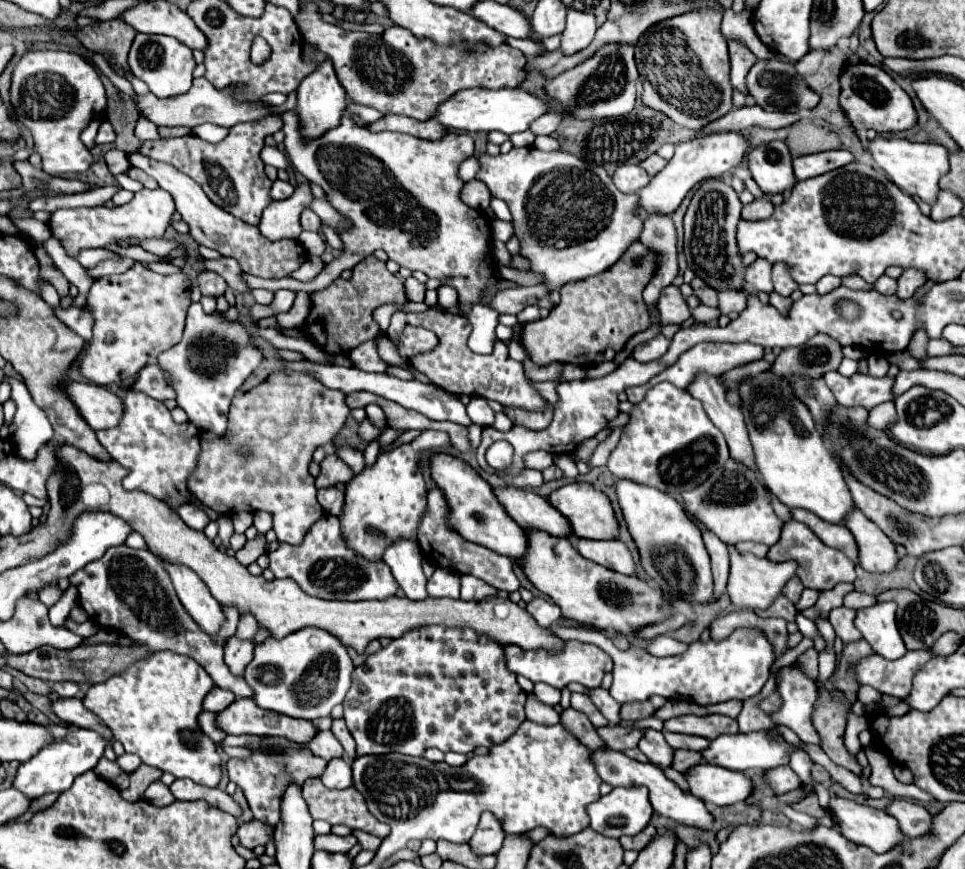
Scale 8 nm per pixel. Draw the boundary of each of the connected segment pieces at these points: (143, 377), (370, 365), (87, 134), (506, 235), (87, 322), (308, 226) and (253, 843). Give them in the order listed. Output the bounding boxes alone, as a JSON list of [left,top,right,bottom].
[[132,364,174,400],[350,332,388,372],[80,116,106,146],[492,220,514,242],[54,306,94,342],[300,208,320,232],[236,820,272,850]]

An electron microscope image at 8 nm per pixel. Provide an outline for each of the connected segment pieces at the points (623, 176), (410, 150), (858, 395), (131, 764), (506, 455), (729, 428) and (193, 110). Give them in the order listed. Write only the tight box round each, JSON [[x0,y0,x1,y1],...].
[[612,164,650,192],[243,112,498,310],[824,372,894,410],[116,754,142,774],[486,442,512,470],[688,374,756,472],[136,78,268,128]]

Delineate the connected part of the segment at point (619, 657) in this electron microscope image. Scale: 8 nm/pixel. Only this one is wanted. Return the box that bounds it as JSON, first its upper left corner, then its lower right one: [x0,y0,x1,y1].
[550,624,776,706]

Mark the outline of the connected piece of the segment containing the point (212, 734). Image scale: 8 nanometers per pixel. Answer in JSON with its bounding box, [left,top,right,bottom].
[198,712,226,742]

